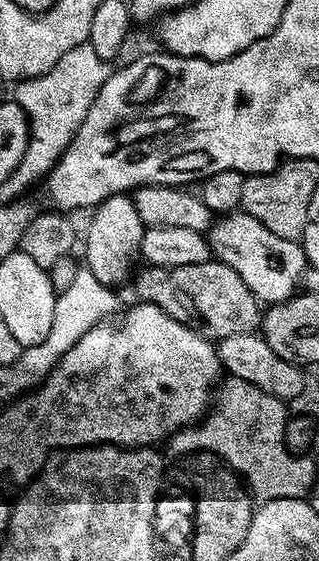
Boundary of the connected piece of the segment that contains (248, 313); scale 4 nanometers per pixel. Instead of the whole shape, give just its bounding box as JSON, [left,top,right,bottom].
[148,260,264,340]

